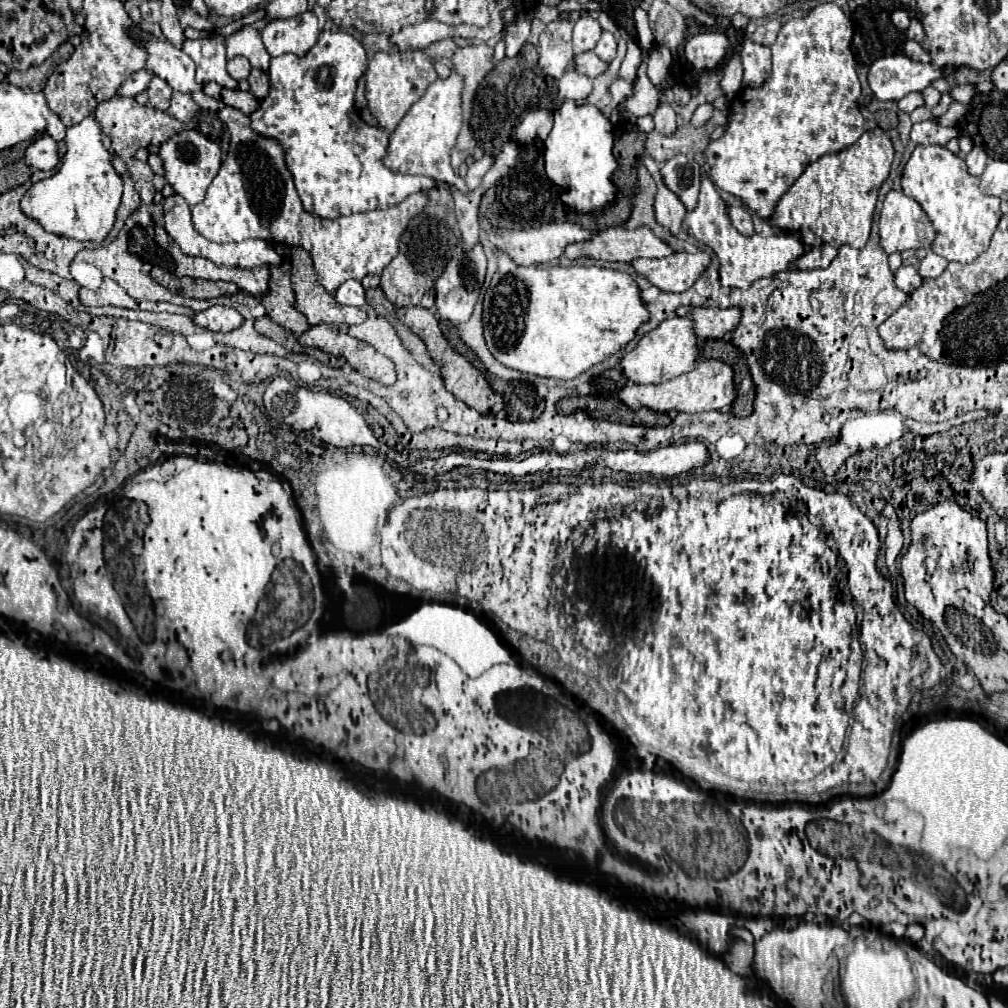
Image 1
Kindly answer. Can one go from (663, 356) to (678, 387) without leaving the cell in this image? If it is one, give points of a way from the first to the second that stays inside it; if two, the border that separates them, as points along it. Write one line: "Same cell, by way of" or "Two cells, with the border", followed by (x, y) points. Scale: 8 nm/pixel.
Two cells, with the border (625, 381), (631, 381), (640, 385), (662, 384), (677, 378), (677, 376), (681, 376), (681, 374), (691, 372), (696, 366), (696, 361), (701, 358)

